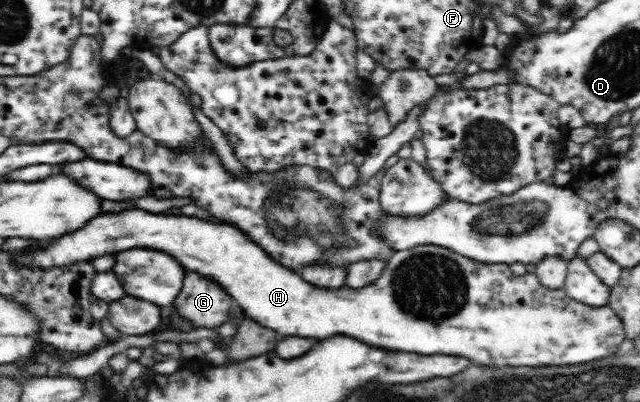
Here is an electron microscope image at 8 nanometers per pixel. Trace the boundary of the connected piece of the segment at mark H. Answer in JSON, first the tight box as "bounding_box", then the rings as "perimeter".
{"bounding_box":[16,209,624,367],"perimeter":[[[133,209],[133,211],[123,211],[123,213],[103,213],[99,217],[95,217],[87,227],[75,231],[75,233],[69,233],[61,239],[55,239],[51,241],[49,245],[41,247],[39,251],[35,253],[29,253],[27,257],[19,257],[17,253],[16,265],[23,265],[24,267],[30,266],[32,269],[46,269],[51,265],[71,265],[75,261],[87,261],[87,259],[93,259],[93,257],[101,257],[105,253],[113,253],[113,251],[125,251],[125,249],[131,249],[131,247],[149,247],[149,249],[157,249],[157,251],[165,251],[169,255],[173,255],[185,269],[191,269],[191,271],[197,271],[205,277],[211,277],[213,281],[217,282],[221,287],[229,294],[232,295],[232,299],[237,301],[238,305],[245,309],[247,317],[254,321],[257,321],[263,327],[267,327],[269,330],[273,330],[280,337],[296,336],[296,337],[317,337],[317,339],[327,339],[331,335],[349,335],[349,337],[355,337],[363,343],[369,343],[369,345],[377,345],[377,347],[383,347],[383,349],[393,349],[393,351],[411,351],[414,354],[421,355],[459,355],[459,357],[467,357],[471,359],[473,363],[479,363],[483,367],[543,367],[543,365],[581,365],[581,363],[589,363],[589,361],[595,361],[595,359],[603,359],[603,357],[609,357],[613,355],[623,341],[624,338],[624,326],[621,325],[620,319],[616,313],[607,305],[601,307],[588,306],[587,304],[578,303],[573,300],[564,288],[549,289],[541,285],[538,277],[535,273],[527,272],[524,275],[515,275],[509,268],[508,264],[488,264],[478,262],[446,247],[439,247],[436,245],[426,245],[408,248],[403,251],[393,251],[390,258],[390,266],[385,266],[382,271],[381,277],[376,280],[377,285],[365,285],[359,289],[353,289],[346,285],[337,289],[319,287],[313,285],[303,279],[303,276],[299,273],[299,270],[292,270],[279,262],[276,262],[266,251],[259,245],[251,240],[248,236],[243,235],[235,226],[231,224],[219,224],[215,222],[207,222],[197,217],[183,217],[183,214],[179,217],[171,215],[153,215],[149,211],[141,211],[141,209]]]}

